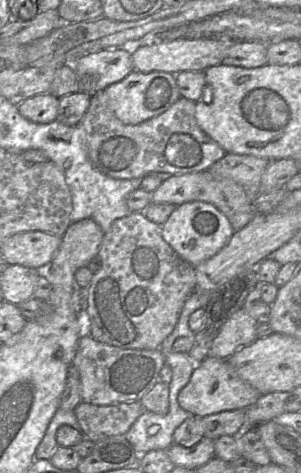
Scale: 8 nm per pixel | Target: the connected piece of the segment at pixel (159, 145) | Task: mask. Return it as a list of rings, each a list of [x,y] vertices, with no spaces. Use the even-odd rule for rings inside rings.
[[[102,90],[91,95],[89,107],[78,125],[84,132],[86,150],[92,165],[114,179],[135,179],[149,172],[182,175],[206,171],[226,154],[225,150],[198,126],[195,119],[195,102],[183,97],[160,115],[136,125],[128,125],[121,122],[107,107],[107,96]]]

